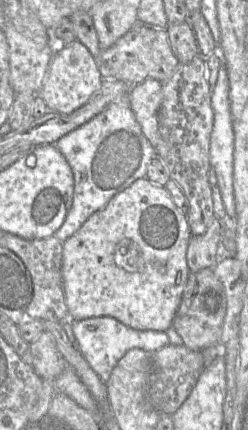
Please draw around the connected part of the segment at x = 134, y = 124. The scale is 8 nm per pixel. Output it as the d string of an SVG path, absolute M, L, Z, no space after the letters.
M127 96L119 97L90 121L61 137L55 146L65 157L74 178L71 207L63 224L53 235L62 243L70 238L93 214L103 209L113 196L129 187L137 179L145 178L147 167L156 156L154 147L142 133Z

